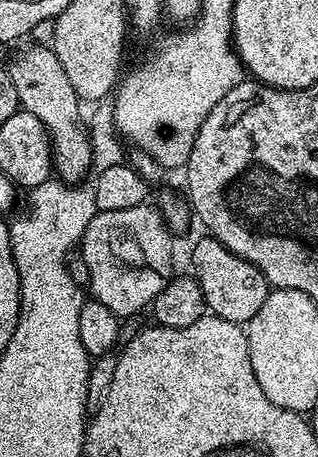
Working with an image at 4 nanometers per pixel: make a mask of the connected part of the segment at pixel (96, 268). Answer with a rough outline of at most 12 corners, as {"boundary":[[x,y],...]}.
{"boundary":[[160,209],[97,211],[79,243],[92,297],[118,318],[174,277]]}

